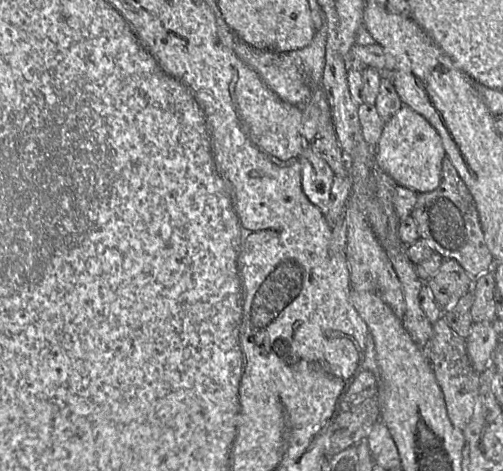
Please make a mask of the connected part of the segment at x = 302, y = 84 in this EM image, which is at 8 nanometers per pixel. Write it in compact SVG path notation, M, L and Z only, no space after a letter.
M325 21L315 31L314 37L308 46L291 52L277 53L259 50L247 45L237 37L234 37L233 40L234 53L250 65L280 99L297 107L302 107L309 102L311 90L322 86L324 55L327 54L327 48L334 48L335 51L338 51L338 40L335 25L326 25Z

